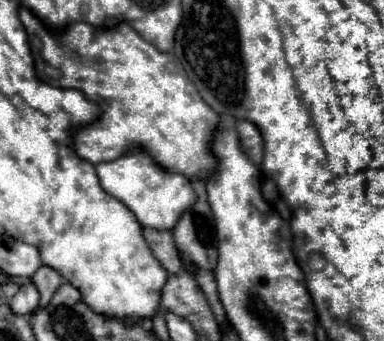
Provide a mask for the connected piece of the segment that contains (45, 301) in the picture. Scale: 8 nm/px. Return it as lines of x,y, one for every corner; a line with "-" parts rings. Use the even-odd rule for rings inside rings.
41,266
41,268
35,272
35,276
33,276
31,280
33,280
35,288
37,288
37,290
39,290
39,294
41,294
39,310
43,310
43,308
47,308
47,306
49,306
49,302
51,302
53,294
57,292
57,288
63,284
63,278
61,278
61,274
59,274
59,272
55,272
53,268

